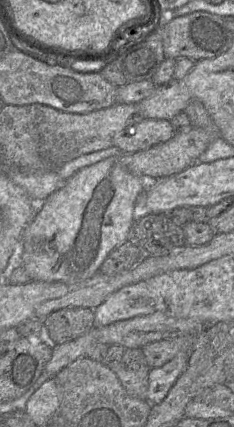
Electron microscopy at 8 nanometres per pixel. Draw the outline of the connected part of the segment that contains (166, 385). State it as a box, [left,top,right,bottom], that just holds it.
[146,351,188,405]

